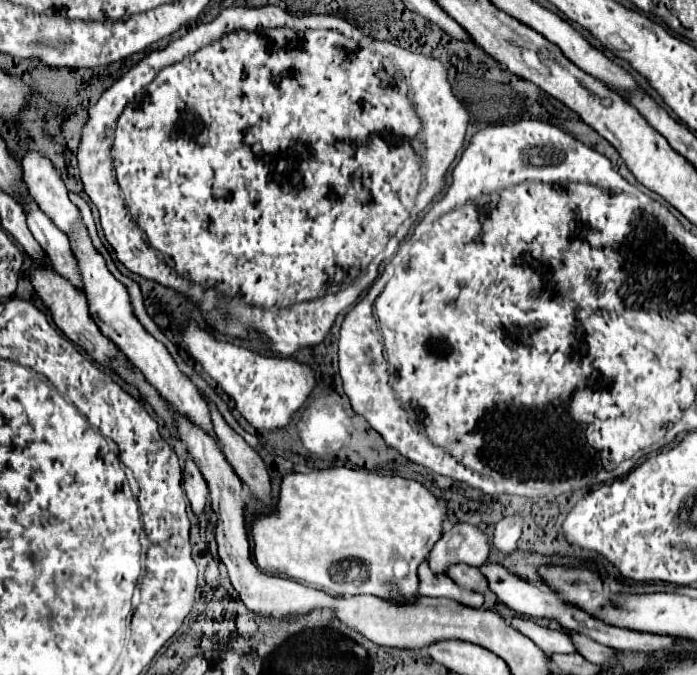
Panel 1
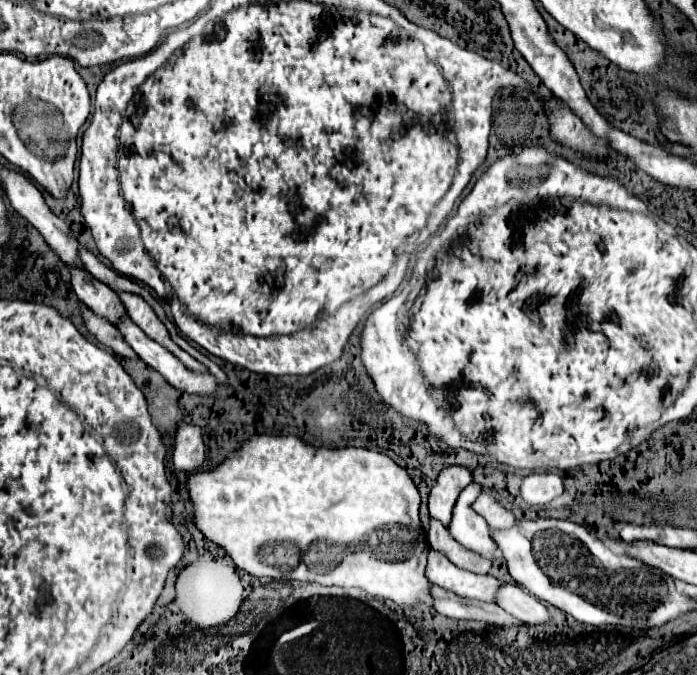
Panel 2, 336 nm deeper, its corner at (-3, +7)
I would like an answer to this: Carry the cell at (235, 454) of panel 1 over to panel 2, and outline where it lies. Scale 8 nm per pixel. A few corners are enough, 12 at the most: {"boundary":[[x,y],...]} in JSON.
{"boundary":[[118,292],[128,316],[152,340],[176,354],[190,370],[204,372],[140,296]]}

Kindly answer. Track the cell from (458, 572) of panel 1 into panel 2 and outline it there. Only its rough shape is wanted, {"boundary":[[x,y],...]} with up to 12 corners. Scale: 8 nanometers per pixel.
{"boundary":[[446,466],[430,492],[430,516],[448,526],[470,468]]}

